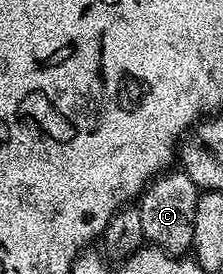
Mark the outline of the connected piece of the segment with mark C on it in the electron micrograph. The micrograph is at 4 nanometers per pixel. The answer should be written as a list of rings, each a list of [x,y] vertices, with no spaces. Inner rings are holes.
[[[184,171],[159,173],[147,184],[137,198],[145,240],[151,246],[165,253],[182,255],[194,244],[194,224],[196,223],[196,203],[200,192],[198,185]]]

